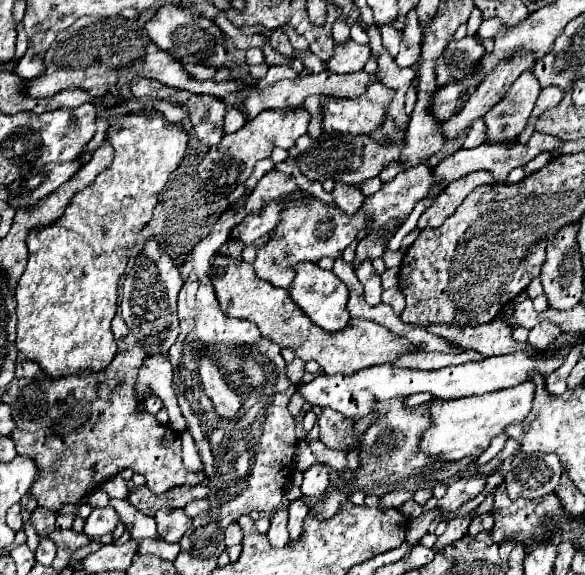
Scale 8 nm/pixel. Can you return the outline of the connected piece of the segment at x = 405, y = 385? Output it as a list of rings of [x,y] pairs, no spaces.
[[[561,347],[555,355],[537,355],[529,357],[525,351],[517,351],[511,355],[501,357],[489,357],[483,361],[469,361],[455,367],[443,367],[437,371],[417,371],[417,369],[405,369],[395,365],[377,365],[363,371],[357,371],[353,375],[319,375],[311,383],[299,387],[299,393],[303,399],[311,405],[319,407],[331,407],[339,413],[343,413],[349,419],[361,419],[367,413],[373,411],[375,401],[387,401],[395,397],[409,397],[415,393],[431,393],[439,399],[457,399],[457,397],[471,397],[471,395],[483,395],[507,387],[515,387],[529,379],[531,371],[539,371],[543,377],[553,373],[561,367],[565,361],[565,355],[569,353],[569,347]]]

